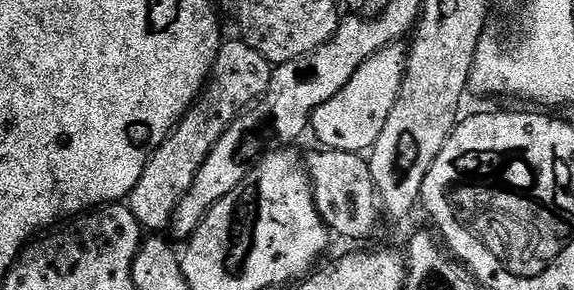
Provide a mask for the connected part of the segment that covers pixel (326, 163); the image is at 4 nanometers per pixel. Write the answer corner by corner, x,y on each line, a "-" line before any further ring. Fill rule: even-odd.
320,148
319,153
306,154
307,173
315,196
315,206
321,219
332,234
359,241
375,229
381,218
379,192
375,190
371,166
358,153
346,153
336,149

